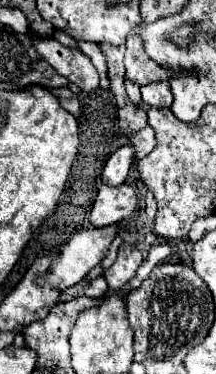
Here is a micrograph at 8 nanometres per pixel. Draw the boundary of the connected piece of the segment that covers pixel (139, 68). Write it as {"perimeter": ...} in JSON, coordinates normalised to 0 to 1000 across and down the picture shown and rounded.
{"perimeter":[[[602,94],[602,99],[588,99],[579,126],[579,203],[602,217],[620,217],[639,227],[676,227],[694,217],[750,217],[750,211],[778,217],[796,201],[815,201],[815,195],[787,195],[787,190],[750,184],[741,174],[704,168],[667,147],[657,104],[639,94]]]}

